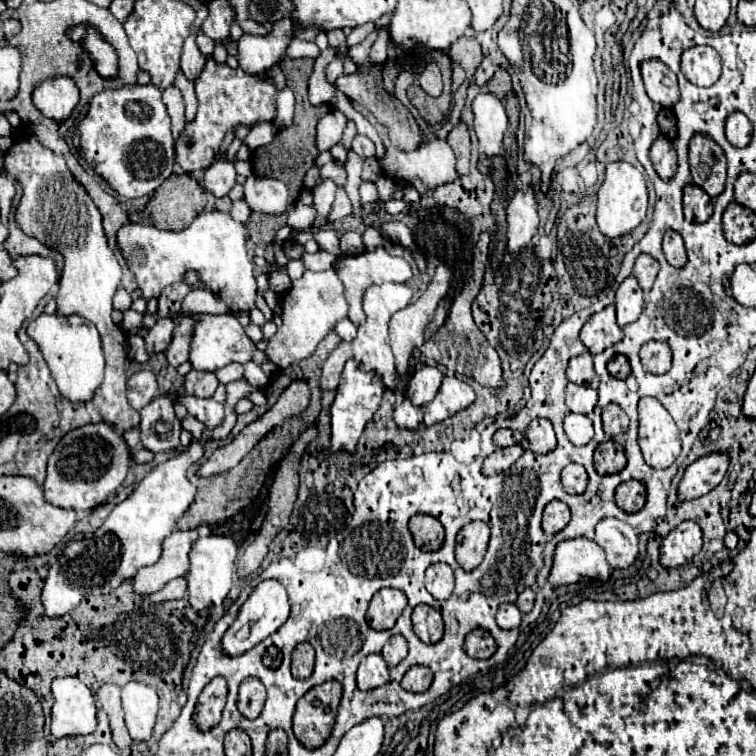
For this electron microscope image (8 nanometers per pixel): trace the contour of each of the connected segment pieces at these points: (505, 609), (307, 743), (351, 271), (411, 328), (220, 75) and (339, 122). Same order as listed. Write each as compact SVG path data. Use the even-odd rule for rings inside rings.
M502 603L498 607L498 613L496 613L496 623L502 627L502 629L514 629L520 625L520 611L514 603Z
M326 681L312 687L296 705L294 733L306 749L318 749L330 737L336 709L342 699L342 685Z
M378 247L374 251L364 251L360 255L342 255L338 257L338 263L336 263L336 273L340 277L340 281L344 283L344 297L350 305L350 311L348 311L348 317L354 325L360 325L360 323L366 323L366 313L362 311L362 295L364 291L370 287L370 285L376 285L376 283L406 283L410 277L412 277L412 269L410 265L402 259L402 257L392 257L386 253L384 247Z
M438 265L432 281L428 283L428 287L420 295L420 299L414 301L414 303L410 303L410 305L406 305L404 309L400 309L400 311L396 311L392 315L392 319L390 319L390 345L392 345L394 357L396 357L396 373L398 373L398 377L406 373L412 351L424 343L424 327L430 323L438 301L446 295L446 291L450 287L450 277L452 277L452 271L446 265Z
M208 55L208 61L194 81L196 87L196 99L198 99L198 111L192 121L186 123L184 131L176 139L176 163L186 171L198 171L208 169L218 153L218 147L228 131L234 131L238 125L254 127L262 121L274 121L276 117L276 83L270 77L270 71L258 75L248 75L240 67L232 69L226 63L216 63L212 55Z
M330 109L330 113L326 113L320 121L318 121L318 131L316 131L316 145L318 151L328 151L332 145L340 143L344 127L346 127L348 119L340 109Z

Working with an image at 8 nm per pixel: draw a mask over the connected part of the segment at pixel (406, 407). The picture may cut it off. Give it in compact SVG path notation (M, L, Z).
M408 397L394 409L394 421L400 429L418 429L422 417L424 417L424 409L412 405Z

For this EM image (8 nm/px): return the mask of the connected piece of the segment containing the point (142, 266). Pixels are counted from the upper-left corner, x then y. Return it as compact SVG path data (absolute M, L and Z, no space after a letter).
M202 211L182 231L162 231L154 225L126 223L116 233L116 243L128 269L136 277L142 297L158 299L162 289L172 283L180 283L186 271L196 271L206 291L220 297L232 315L250 311L256 307L256 279L252 273L252 261L246 253L248 229L244 223L234 221L222 211Z

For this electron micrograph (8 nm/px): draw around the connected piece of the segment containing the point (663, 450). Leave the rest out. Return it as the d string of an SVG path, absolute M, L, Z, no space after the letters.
M654 397L638 401L638 443L644 461L654 469L670 467L680 455L680 433L672 415Z

